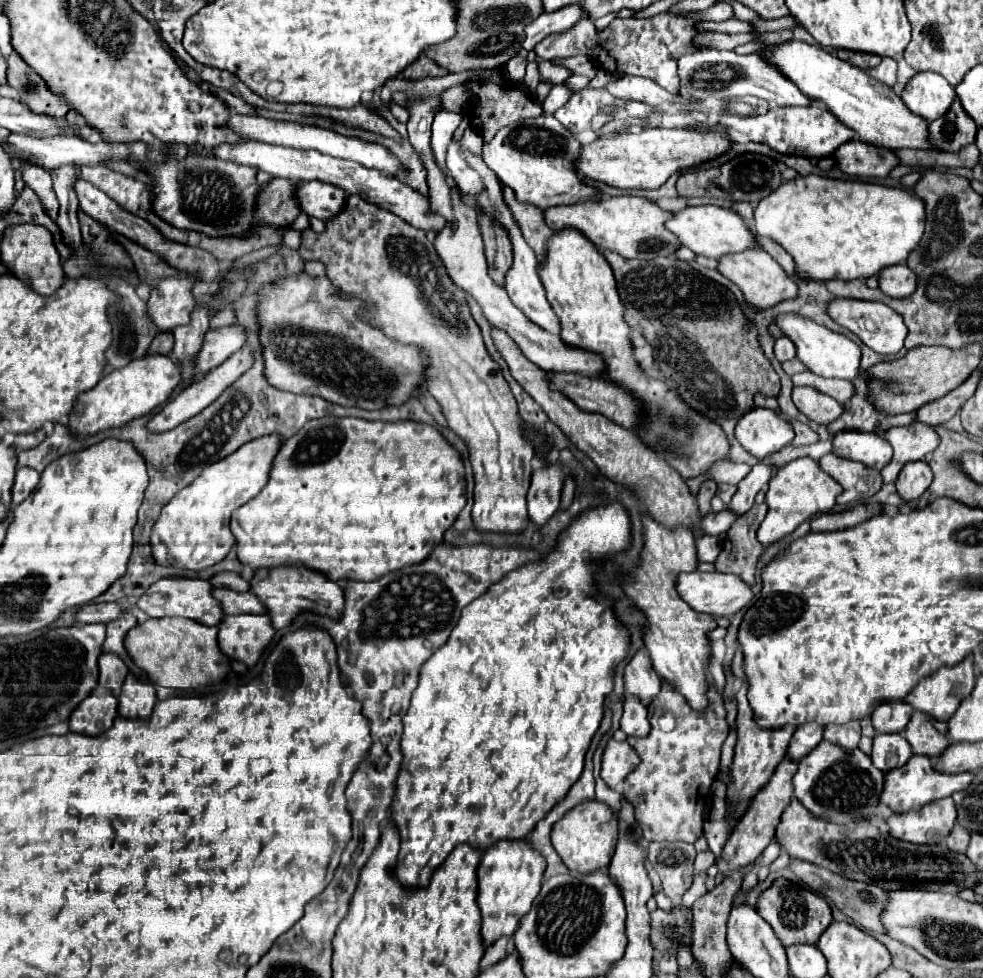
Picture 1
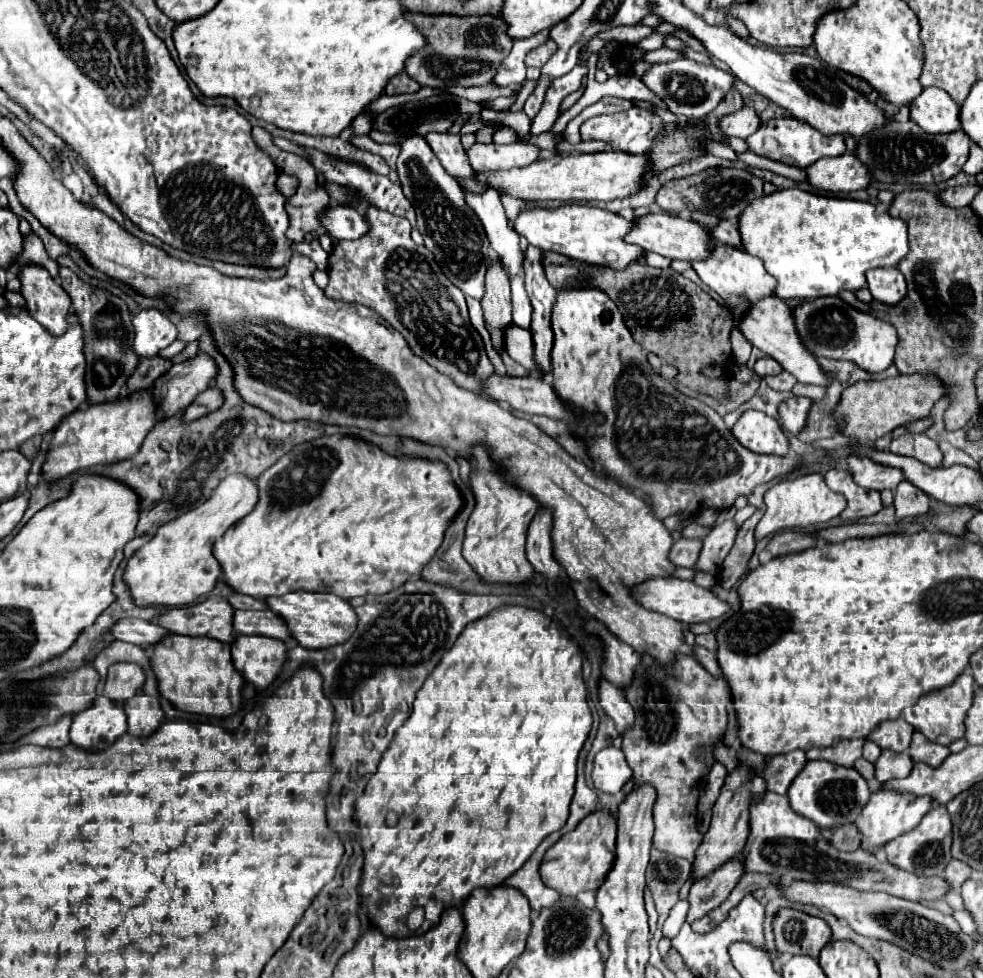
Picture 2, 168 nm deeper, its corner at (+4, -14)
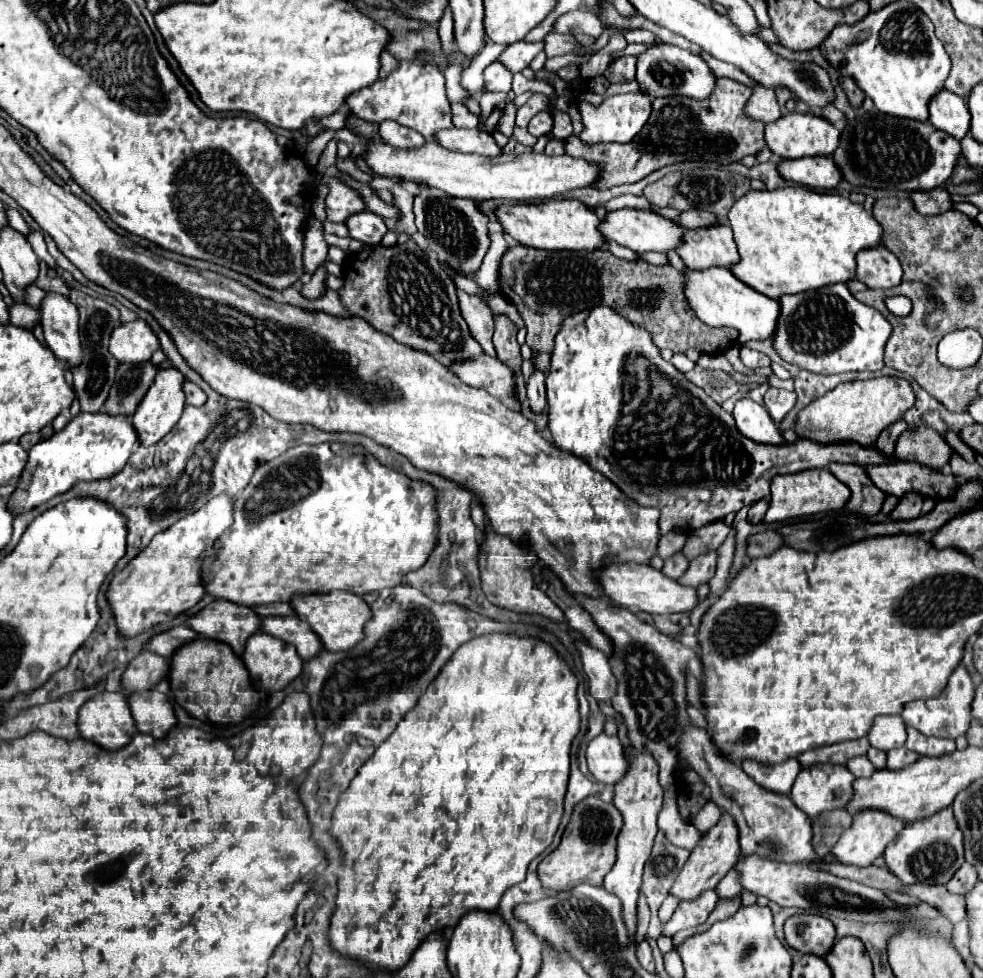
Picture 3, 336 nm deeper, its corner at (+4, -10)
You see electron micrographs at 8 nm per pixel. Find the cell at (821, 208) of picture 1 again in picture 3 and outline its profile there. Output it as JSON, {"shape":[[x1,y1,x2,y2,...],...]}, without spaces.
{"shape":[[786,186,772,192,750,190,734,202,728,220,740,252,740,262,730,266,730,272,756,292,774,300,784,294,798,294,852,280,856,276,856,252,876,246,882,240,882,226,860,204,850,202,846,196,818,194,804,186]]}

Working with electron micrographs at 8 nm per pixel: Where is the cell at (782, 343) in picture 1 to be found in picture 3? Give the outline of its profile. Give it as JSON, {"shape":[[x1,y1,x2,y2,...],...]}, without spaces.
{"shape":[[746,346,740,348,740,360,744,362,744,366,748,366,752,370,754,368,766,368,766,366,770,366,770,358,766,354,762,354,758,350,750,350]]}

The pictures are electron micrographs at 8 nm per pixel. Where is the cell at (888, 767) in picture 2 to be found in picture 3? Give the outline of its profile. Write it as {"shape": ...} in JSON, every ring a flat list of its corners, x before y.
{"shape":[[896,748,896,750,888,752,888,768,902,770,902,768,914,764,918,758,920,758,920,754,916,754,916,752,910,752,906,748]]}

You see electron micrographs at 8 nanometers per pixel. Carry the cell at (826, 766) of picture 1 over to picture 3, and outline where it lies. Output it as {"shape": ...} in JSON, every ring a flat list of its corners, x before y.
{"shape":[[816,764,816,766,800,770,800,774,792,786,790,798,802,812,806,812,810,818,814,818,826,810,844,808,848,804,848,800,852,798,852,782,854,782,854,774,846,766]]}

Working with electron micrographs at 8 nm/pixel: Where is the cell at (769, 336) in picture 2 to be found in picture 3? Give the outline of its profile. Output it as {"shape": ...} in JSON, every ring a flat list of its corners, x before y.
{"shape":[[712,266,708,270,684,272,684,298,690,310,708,326,730,326,739,332,737,343,743,345,748,340,768,340,774,336,776,320,780,314,780,304,764,294,758,294,744,282,740,282,728,268]]}

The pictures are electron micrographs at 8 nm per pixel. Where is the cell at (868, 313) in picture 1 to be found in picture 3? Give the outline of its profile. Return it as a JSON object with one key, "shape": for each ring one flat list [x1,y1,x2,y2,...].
{"shape":[[846,284,784,296,778,302,780,316,772,348,784,362,814,374,878,372,884,368,884,346,892,326,878,310,858,302]]}

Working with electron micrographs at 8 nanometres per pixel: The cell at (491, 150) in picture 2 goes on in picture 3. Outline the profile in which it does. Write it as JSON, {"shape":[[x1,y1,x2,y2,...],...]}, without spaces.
{"shape":[[478,128,440,130,440,134,436,134,436,142,440,146,444,146,448,150,456,150,456,152,472,152,472,154,482,154,482,156,500,156,502,154,502,148,494,142,492,134,480,132]]}

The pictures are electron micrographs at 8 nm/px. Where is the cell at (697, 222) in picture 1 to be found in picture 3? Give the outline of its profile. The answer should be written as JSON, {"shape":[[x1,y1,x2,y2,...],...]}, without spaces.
{"shape":[[624,208,624,210,614,210,606,214,606,218,600,222,600,234,604,234,606,240,614,240,616,244,630,248,634,252,668,252,680,246,684,230,674,224,668,218,662,218,650,210,636,210,636,208]]}

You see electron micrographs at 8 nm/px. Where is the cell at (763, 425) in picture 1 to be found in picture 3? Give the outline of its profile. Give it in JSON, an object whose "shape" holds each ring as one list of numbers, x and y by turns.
{"shape":[[750,398,738,400,732,414,736,418,738,430,744,436,748,436,748,438,752,438,756,442,764,442,764,444,784,442,778,424,770,418,766,408,756,404,754,400,750,400]]}

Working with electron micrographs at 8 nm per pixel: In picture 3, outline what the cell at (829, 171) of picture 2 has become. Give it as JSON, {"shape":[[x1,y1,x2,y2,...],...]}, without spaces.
{"shape":[[830,156,780,160,778,174,788,182,808,188,836,188,842,180,840,170]]}

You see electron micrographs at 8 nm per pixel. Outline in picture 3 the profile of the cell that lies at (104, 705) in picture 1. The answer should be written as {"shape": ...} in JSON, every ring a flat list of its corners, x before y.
{"shape":[[102,692,80,708,78,728,82,738,102,748,118,750,136,734,128,698,122,692]]}

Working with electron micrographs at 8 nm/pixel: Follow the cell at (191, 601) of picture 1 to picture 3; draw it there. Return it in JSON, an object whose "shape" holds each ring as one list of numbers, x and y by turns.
{"shape":[[214,600,196,616,188,618,188,626,200,636,228,644,242,656,246,640,260,632,260,616,246,606,236,606,228,600]]}

